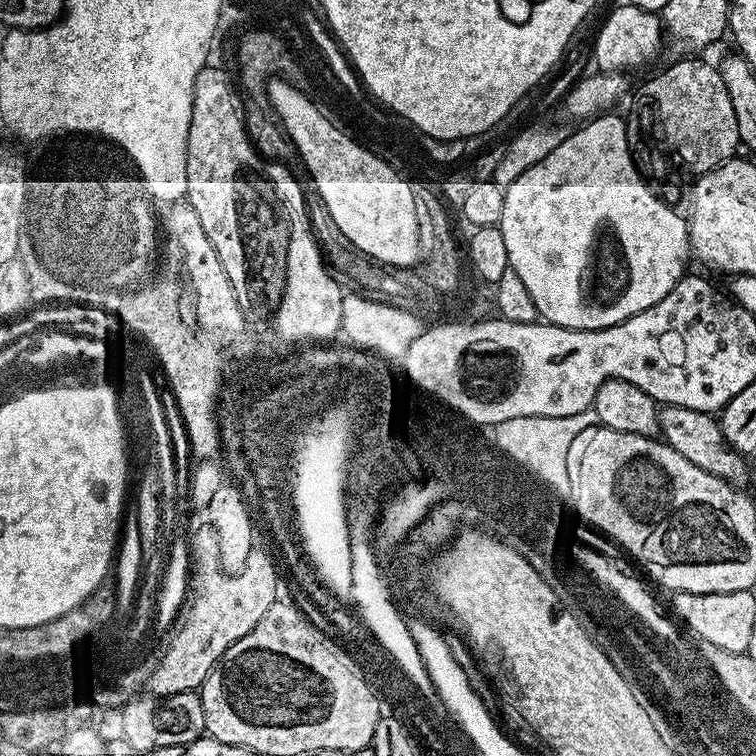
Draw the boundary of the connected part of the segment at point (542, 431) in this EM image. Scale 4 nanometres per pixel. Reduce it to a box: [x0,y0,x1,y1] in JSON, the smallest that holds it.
[495,410,600,493]

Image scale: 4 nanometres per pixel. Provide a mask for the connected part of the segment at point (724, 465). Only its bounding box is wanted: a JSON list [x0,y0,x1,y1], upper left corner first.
[659,404,748,485]

